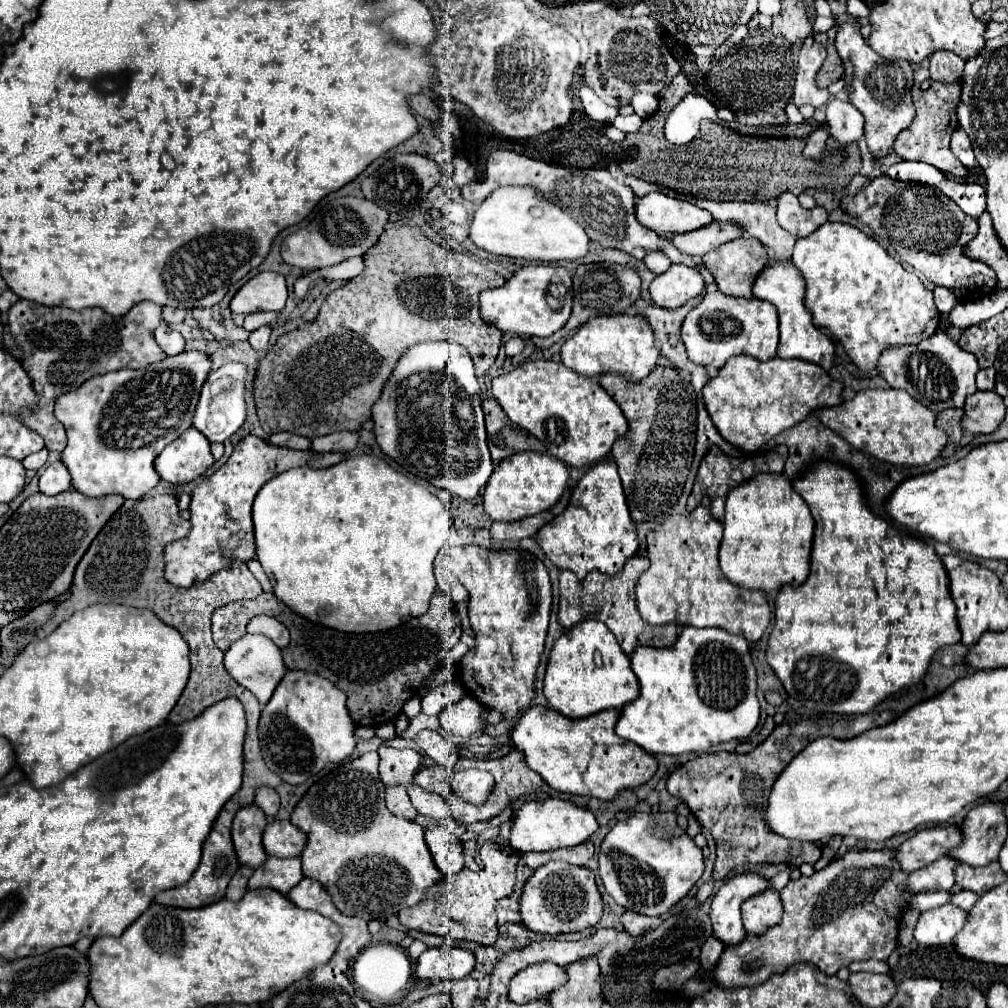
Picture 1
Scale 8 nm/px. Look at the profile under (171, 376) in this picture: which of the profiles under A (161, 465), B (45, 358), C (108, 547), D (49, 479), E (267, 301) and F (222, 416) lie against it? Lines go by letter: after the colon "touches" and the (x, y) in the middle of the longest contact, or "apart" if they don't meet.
A: touches (162, 450)
B: touches (83, 384)
C: touches (135, 499)
D: touches (68, 472)
E: apart
F: touches (198, 399)

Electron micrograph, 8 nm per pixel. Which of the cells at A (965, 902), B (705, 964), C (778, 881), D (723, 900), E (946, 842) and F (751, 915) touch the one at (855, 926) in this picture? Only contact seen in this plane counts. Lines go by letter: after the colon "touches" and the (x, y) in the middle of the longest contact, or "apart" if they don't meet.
A: apart
B: touches (718, 960)
C: touches (784, 885)
D: touches (738, 943)
E: touches (897, 864)
F: touches (775, 924)

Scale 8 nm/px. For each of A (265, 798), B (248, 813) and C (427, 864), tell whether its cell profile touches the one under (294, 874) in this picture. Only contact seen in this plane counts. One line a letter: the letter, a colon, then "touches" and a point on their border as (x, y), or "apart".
A: apart
B: touches (262, 863)
C: touches (301, 866)

